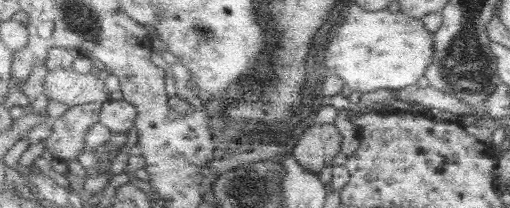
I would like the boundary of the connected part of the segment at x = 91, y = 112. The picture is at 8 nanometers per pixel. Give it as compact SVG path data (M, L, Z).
M91 102L69 107L62 117L54 118L53 134L45 141L45 148L62 161L77 158L85 150L85 136L89 126L100 122L103 102Z

